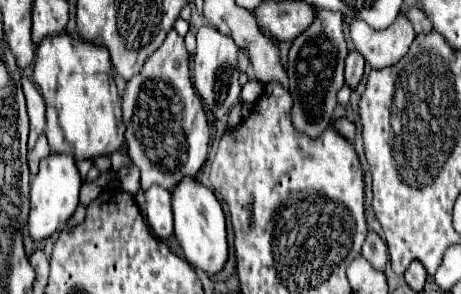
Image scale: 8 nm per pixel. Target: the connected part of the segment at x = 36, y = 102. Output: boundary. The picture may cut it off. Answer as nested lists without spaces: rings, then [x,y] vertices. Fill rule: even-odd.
[[[23,77],[23,91],[27,99],[27,113],[31,119],[31,131],[29,131],[29,147],[35,147],[37,139],[45,135],[45,101],[41,93],[35,89],[35,85]]]

